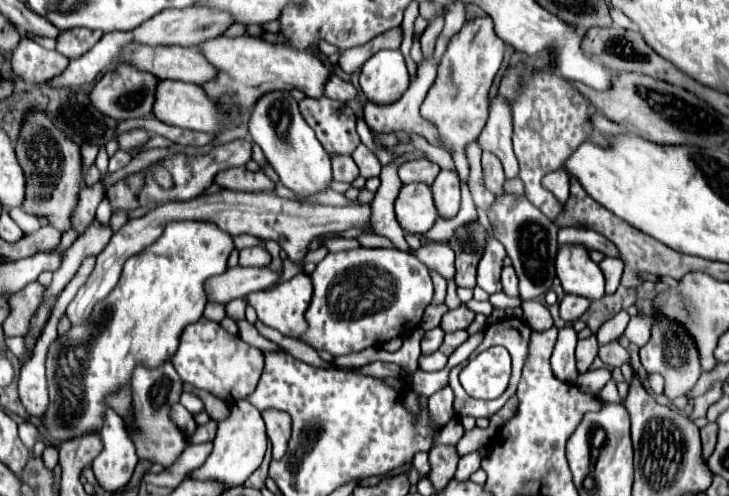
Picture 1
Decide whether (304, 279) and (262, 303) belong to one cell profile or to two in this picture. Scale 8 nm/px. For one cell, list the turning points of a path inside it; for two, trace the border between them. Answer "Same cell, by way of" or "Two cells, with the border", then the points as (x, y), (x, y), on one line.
Same cell, by way of (293, 299), (274, 310)

